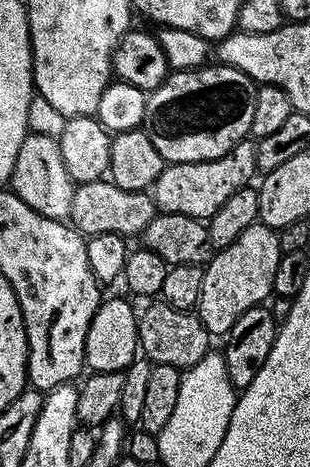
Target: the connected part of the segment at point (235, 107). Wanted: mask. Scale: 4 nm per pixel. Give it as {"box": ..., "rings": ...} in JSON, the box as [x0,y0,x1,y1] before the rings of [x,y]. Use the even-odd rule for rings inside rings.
{"box":[141,64,256,163],"rings":[[[204,64],[198,70],[177,70],[168,73],[167,79],[156,90],[148,93],[145,120],[141,128],[147,133],[149,140],[153,140],[153,148],[161,152],[164,163],[217,160],[251,133],[256,82],[245,76],[245,72],[232,66],[211,65]]]}

